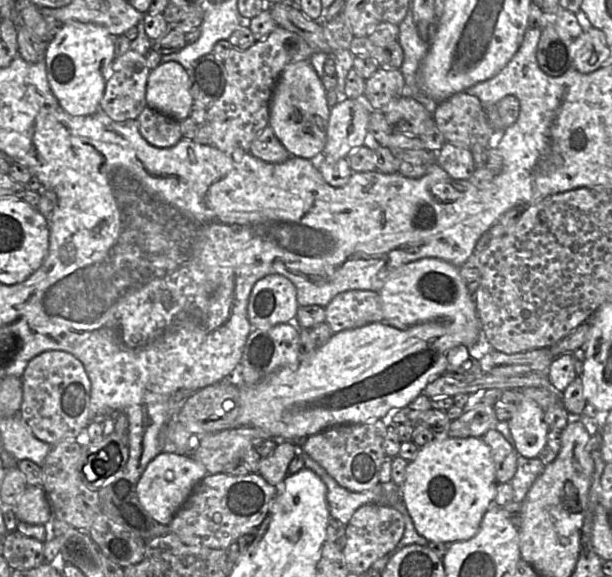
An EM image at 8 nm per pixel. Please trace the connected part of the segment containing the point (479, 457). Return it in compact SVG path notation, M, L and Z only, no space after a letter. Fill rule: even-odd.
M437 433L432 441L419 448L416 459L408 463L402 494L418 533L429 542L452 544L467 541L479 532L489 505L495 503L497 485L491 449L482 438L453 438Z

